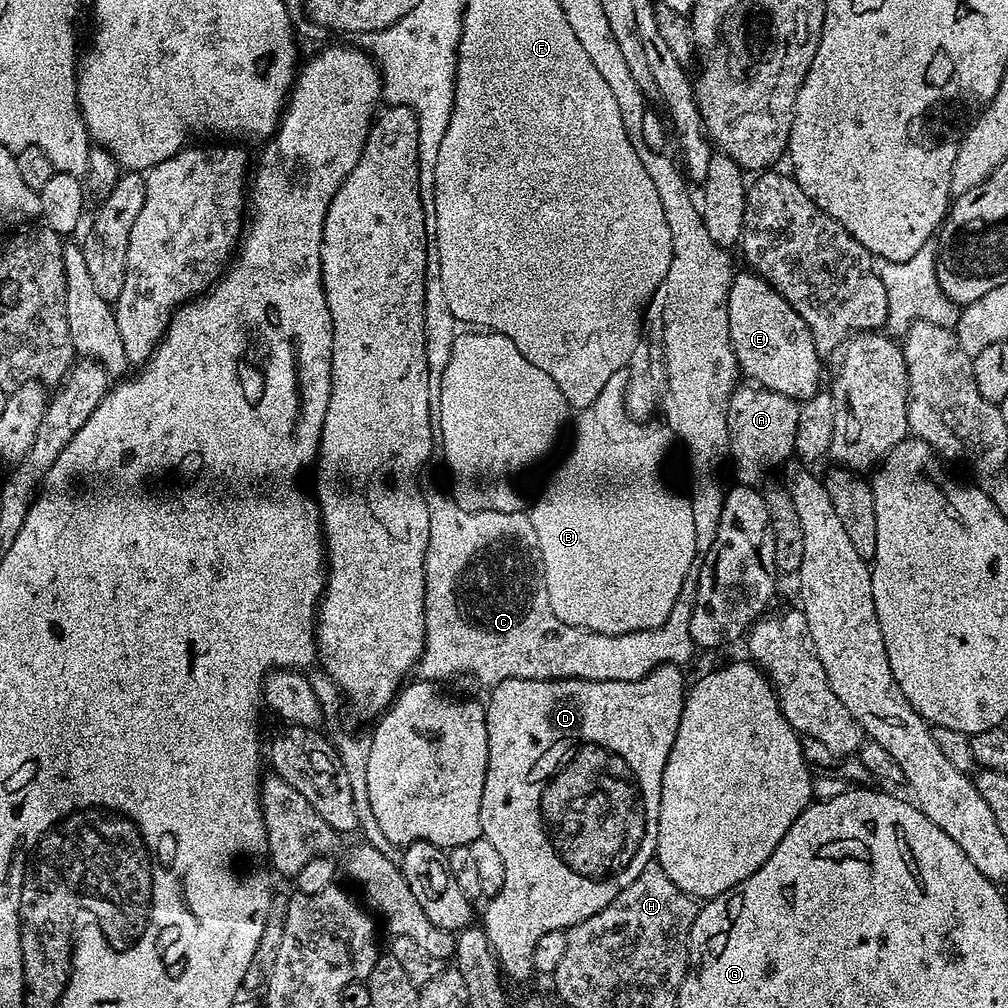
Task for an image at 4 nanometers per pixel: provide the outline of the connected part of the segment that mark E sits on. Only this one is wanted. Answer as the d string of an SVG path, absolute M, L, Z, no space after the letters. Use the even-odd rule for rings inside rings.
M751 270L737 271L728 291L728 317L730 318L730 342L741 373L749 381L769 388L778 394L786 394L792 400L809 400L821 391L821 356L816 352L814 338L802 322L798 310L778 294Z

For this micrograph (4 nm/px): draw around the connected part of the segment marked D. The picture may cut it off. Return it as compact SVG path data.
M660 664L650 674L637 680L618 682L617 680L527 680L526 678L510 678L506 682L491 685L492 701L487 701L486 738L488 739L488 765L486 766L486 782L482 786L482 810L480 811L480 831L483 839L489 840L502 857L504 881L500 889L491 897L488 909L484 912L482 929L492 946L500 963L500 970L505 977L512 980L533 979L532 955L534 946L538 946L538 938L542 934L550 934L550 930L563 932L573 928L578 922L590 918L590 914L598 914L648 864L653 863L658 838L658 814L662 798L662 770L666 758L670 758L670 750L674 746L674 738L678 738L678 722L682 722L686 683L685 669L678 664Z

